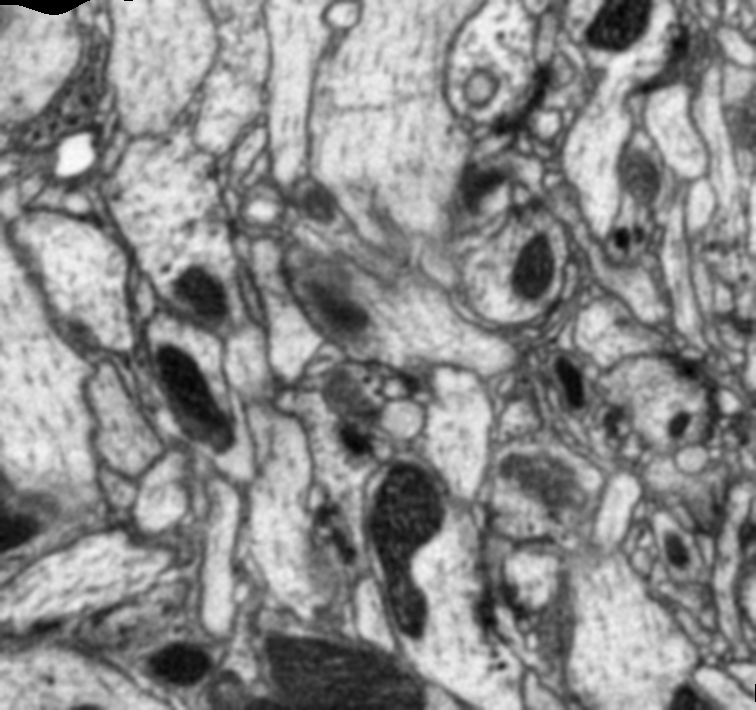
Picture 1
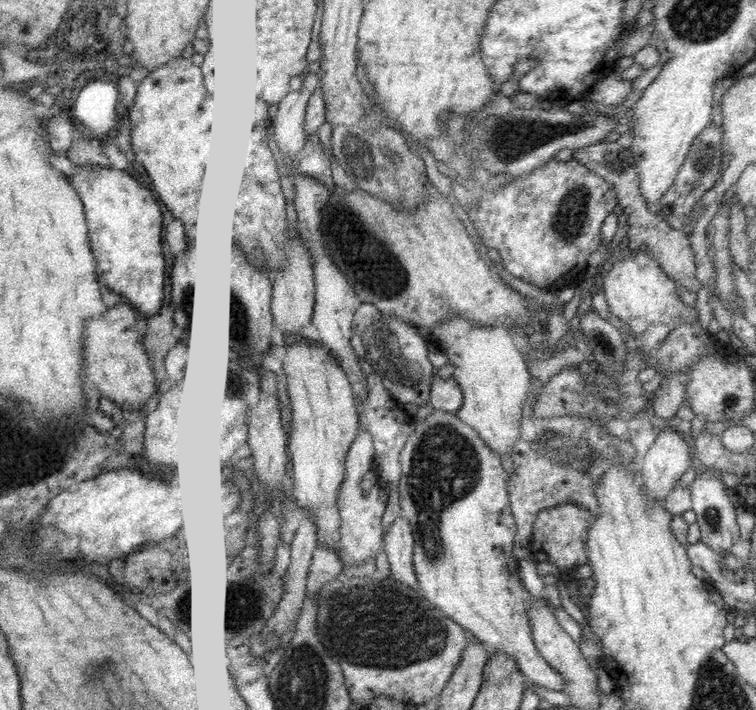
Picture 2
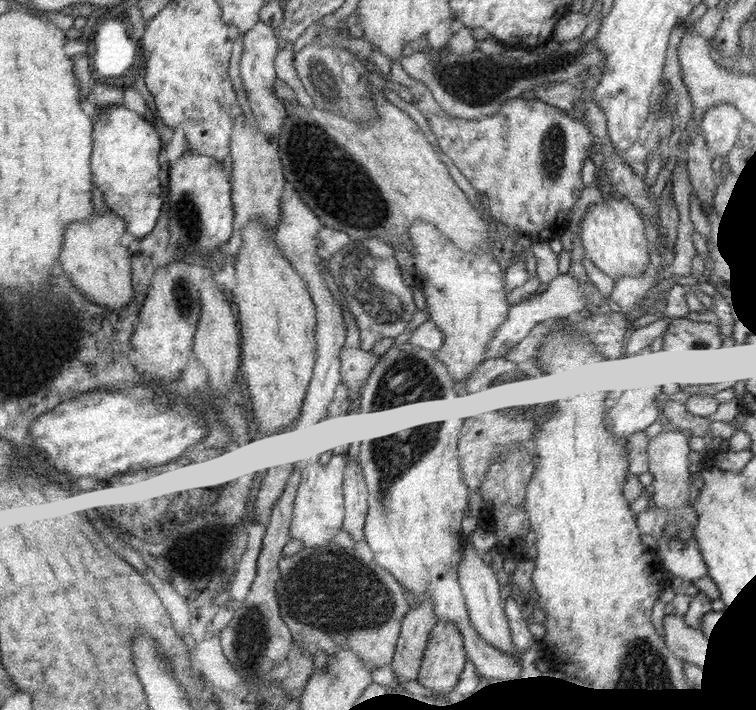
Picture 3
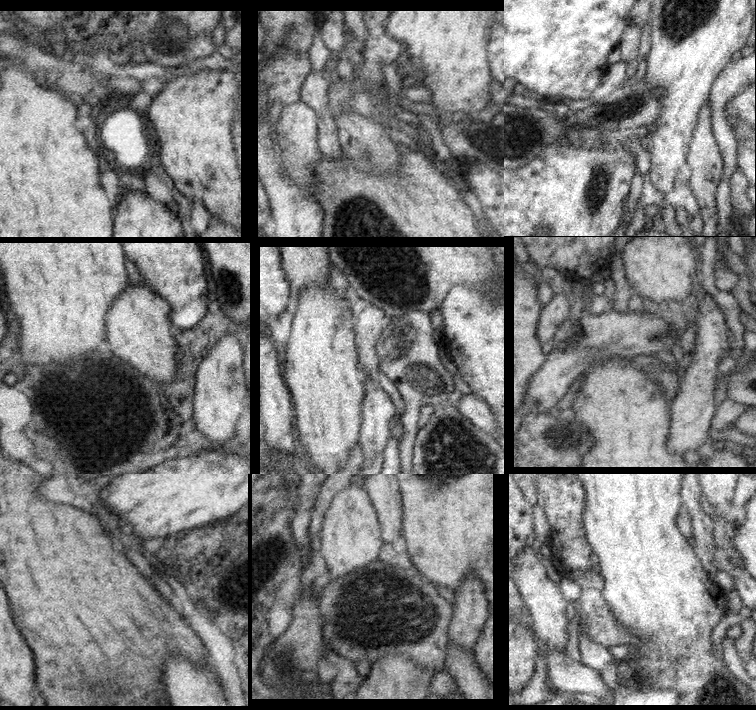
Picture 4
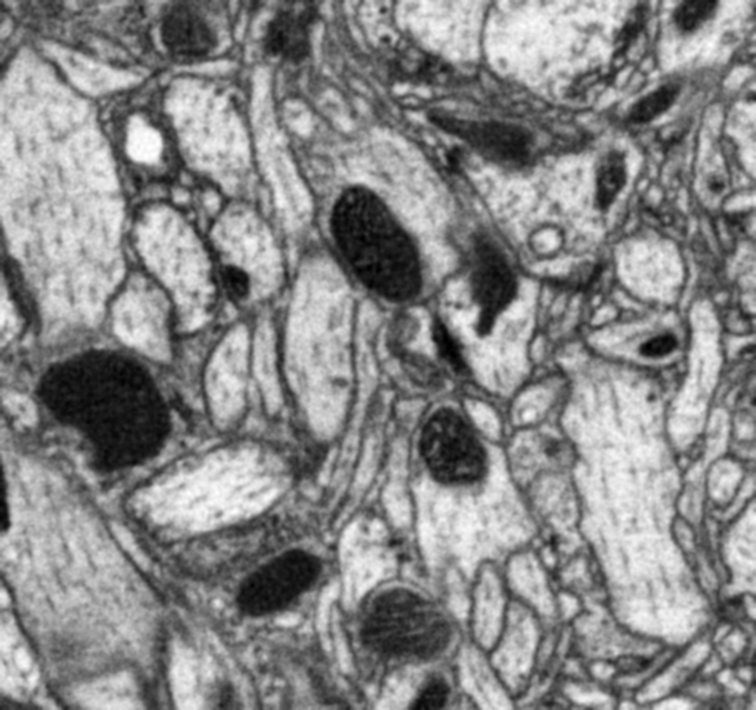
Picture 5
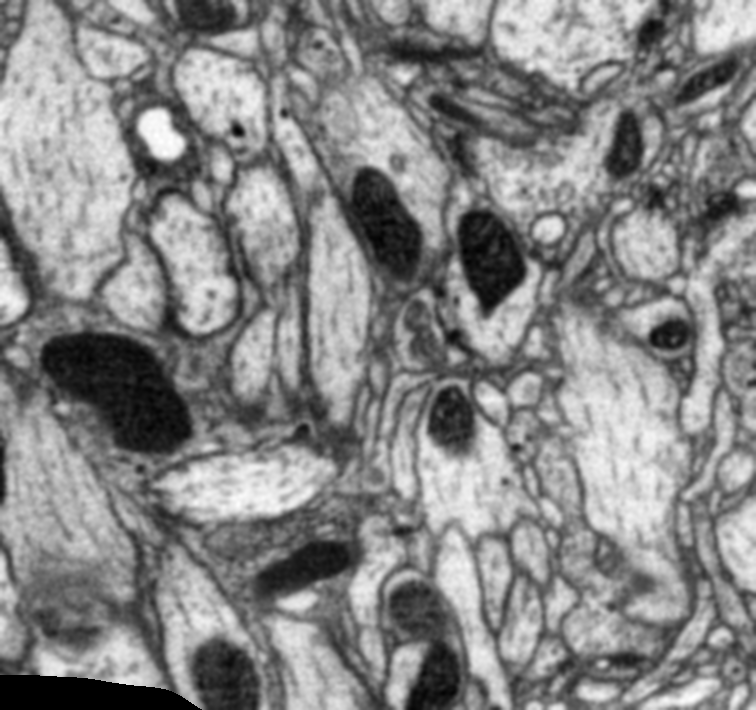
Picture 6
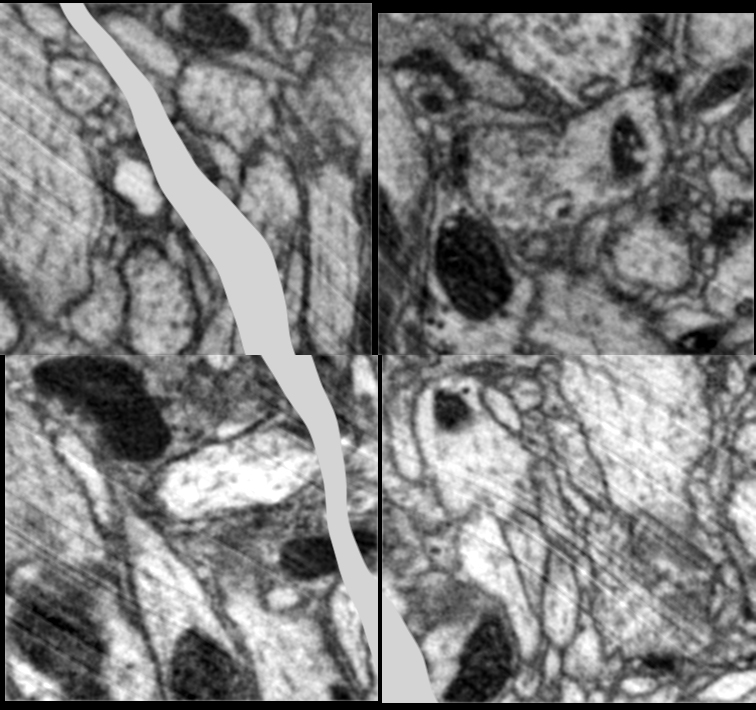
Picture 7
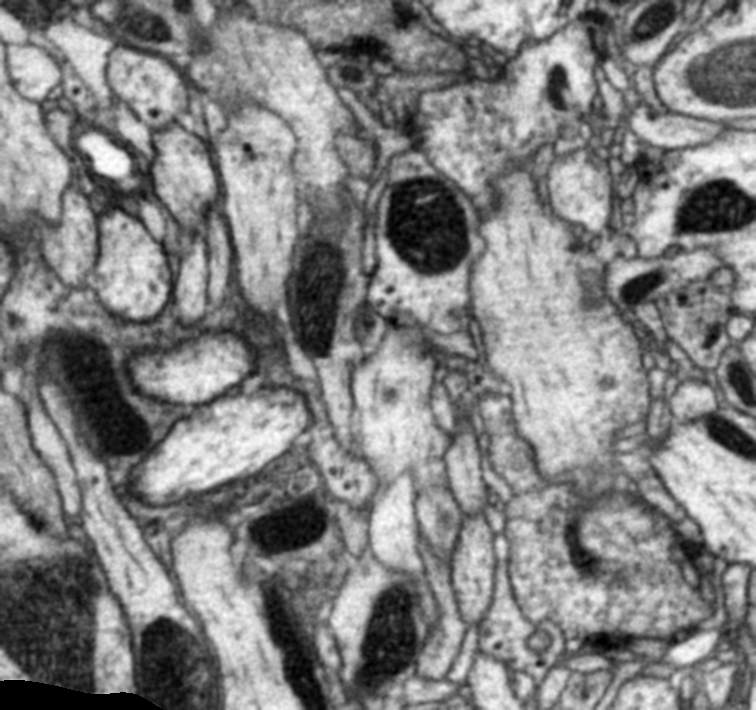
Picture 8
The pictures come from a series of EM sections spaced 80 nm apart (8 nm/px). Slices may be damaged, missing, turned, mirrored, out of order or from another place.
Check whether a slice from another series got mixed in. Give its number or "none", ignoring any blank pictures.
none

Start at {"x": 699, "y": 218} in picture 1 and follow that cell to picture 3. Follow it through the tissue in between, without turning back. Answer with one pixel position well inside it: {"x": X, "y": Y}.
{"x": 720, "y": 127}

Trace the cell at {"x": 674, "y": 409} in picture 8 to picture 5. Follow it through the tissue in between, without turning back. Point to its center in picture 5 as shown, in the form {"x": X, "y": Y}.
{"x": 723, "y": 478}

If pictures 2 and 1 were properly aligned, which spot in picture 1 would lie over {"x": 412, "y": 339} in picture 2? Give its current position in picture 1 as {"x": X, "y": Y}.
{"x": 374, "y": 376}

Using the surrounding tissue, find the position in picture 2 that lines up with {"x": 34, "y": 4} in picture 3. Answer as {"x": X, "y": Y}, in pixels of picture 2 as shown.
{"x": 16, "y": 74}

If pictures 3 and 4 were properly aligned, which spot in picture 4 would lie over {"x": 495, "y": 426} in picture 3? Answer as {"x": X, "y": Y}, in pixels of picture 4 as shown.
{"x": 554, "y": 460}

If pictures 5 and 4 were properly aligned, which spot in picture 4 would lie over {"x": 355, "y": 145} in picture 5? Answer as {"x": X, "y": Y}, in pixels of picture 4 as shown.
{"x": 358, "y": 149}

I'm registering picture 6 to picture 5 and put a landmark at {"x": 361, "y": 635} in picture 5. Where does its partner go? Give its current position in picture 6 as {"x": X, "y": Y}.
{"x": 370, "y": 619}

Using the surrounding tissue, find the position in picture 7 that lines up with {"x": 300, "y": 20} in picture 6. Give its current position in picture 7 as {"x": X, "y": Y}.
{"x": 308, "y": 33}

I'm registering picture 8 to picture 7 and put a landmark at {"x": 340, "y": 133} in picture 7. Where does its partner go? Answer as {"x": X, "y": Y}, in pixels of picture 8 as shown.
{"x": 266, "y": 126}

